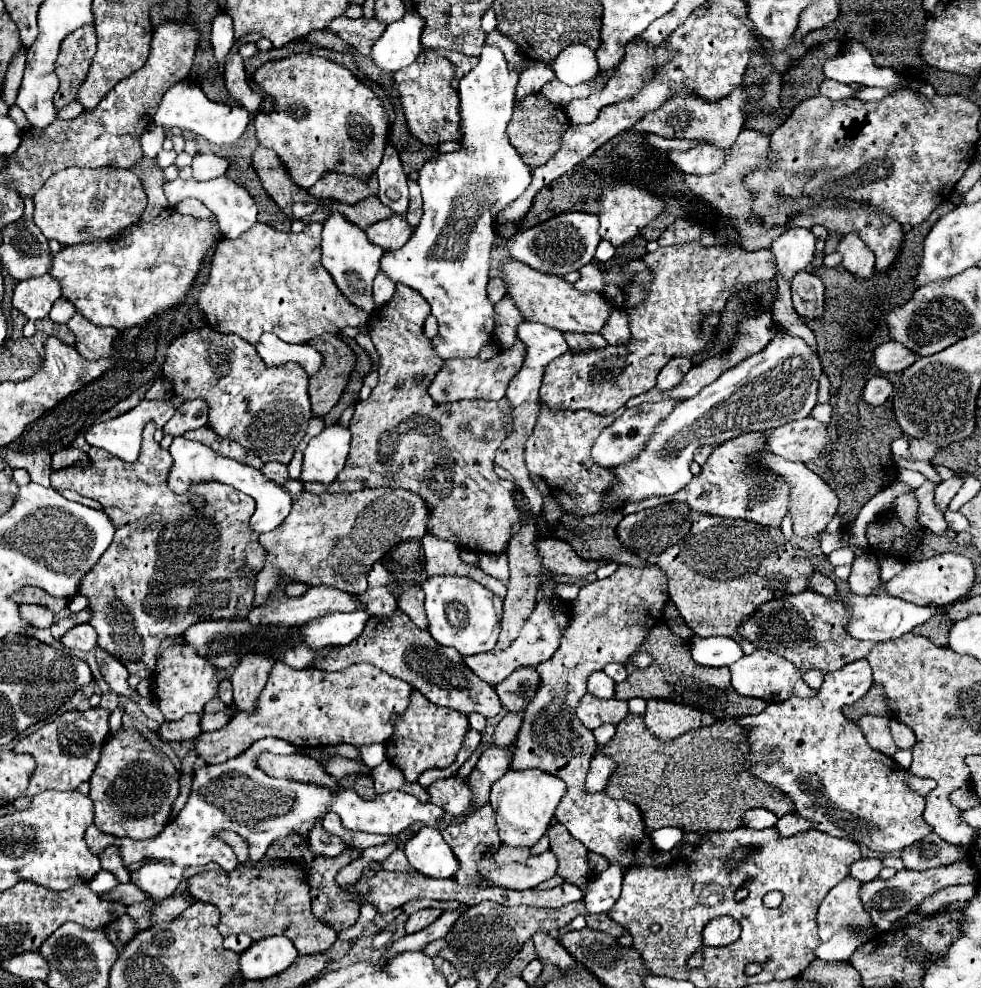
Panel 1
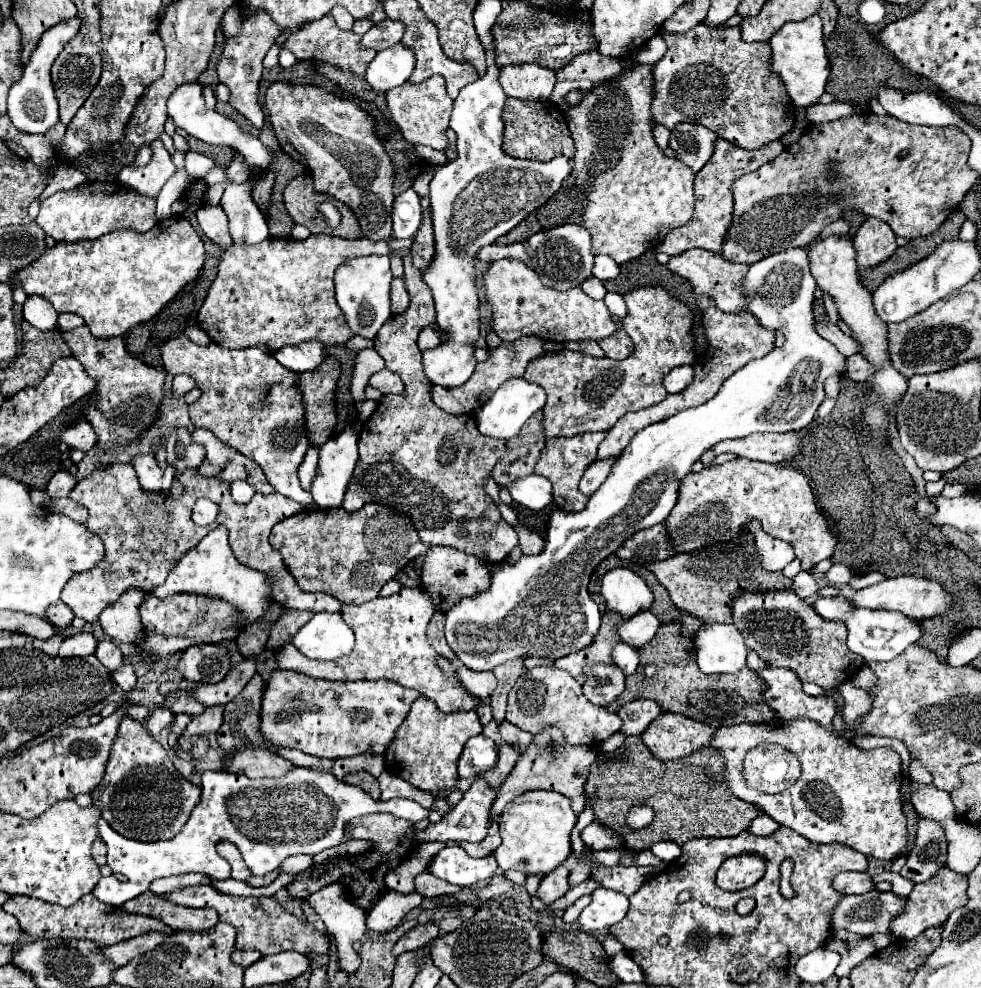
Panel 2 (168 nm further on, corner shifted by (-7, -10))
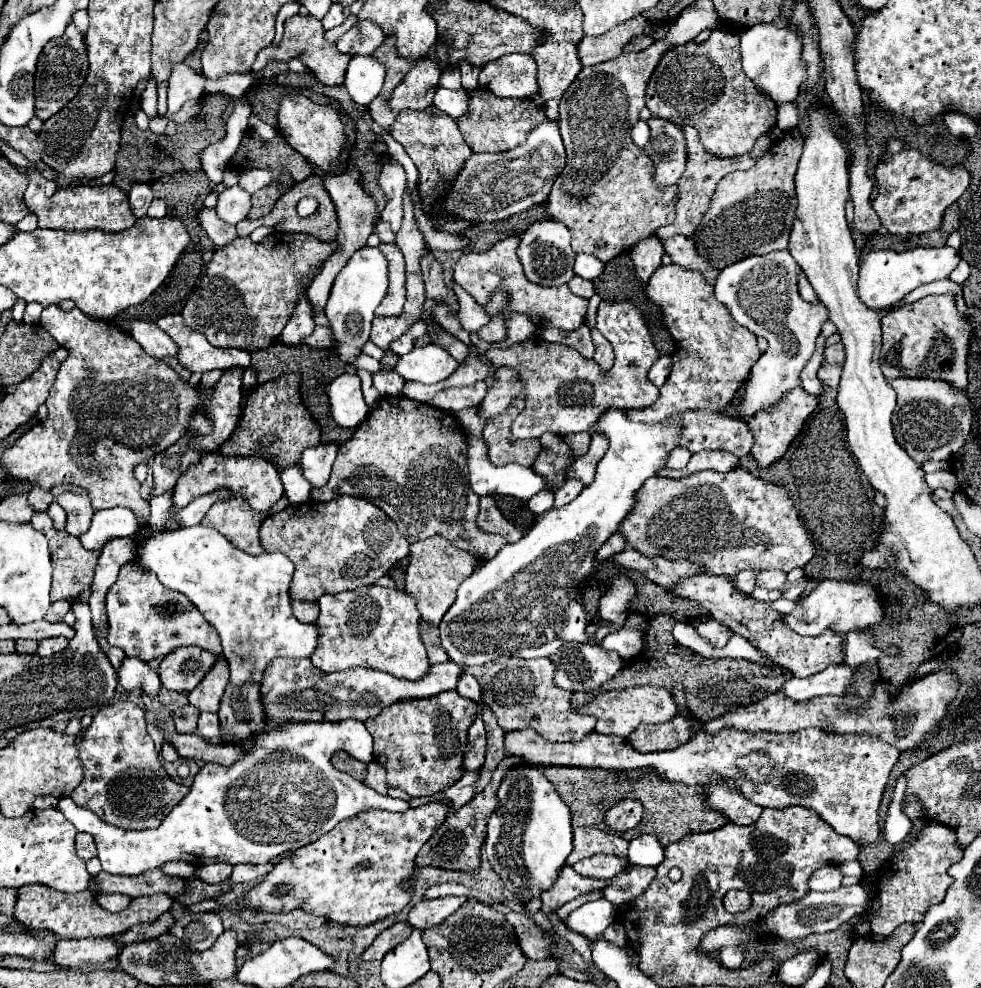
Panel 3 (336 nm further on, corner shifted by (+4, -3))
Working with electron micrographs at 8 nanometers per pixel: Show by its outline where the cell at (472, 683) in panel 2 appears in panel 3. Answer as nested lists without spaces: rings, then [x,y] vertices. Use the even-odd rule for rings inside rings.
[[[275,658],[267,672],[261,686],[263,704],[267,718],[273,724],[289,722],[289,720],[347,720],[355,718],[367,722],[369,718],[381,714],[383,708],[411,698],[429,698],[449,688],[455,688],[457,676],[463,672],[461,666],[453,662],[433,664],[419,680],[403,680],[395,678],[381,670],[371,668],[349,668],[343,672],[321,672],[317,670],[309,658]]]

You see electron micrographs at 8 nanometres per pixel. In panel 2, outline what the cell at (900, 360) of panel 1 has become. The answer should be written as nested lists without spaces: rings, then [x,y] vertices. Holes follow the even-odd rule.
[[[860,353],[848,357],[848,363],[846,363],[846,377],[850,377],[852,381],[870,381],[872,375],[876,373],[876,367]]]

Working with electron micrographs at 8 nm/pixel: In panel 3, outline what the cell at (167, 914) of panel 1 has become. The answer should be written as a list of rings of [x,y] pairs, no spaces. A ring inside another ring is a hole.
[[[113,938],[97,940],[57,940],[51,960],[67,968],[83,968],[89,964],[105,962],[111,956],[117,956],[121,946]]]

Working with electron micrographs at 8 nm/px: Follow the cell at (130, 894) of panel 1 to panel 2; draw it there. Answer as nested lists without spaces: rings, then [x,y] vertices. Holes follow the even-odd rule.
[[[146,891],[122,905],[126,913],[148,915],[158,921],[164,921],[174,931],[208,931],[218,923],[218,915],[212,909],[192,909],[184,905],[176,905],[170,899]]]

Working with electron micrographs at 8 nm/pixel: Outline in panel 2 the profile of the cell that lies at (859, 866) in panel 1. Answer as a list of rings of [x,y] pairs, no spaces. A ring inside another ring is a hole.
[[[840,873],[834,879],[834,889],[844,895],[860,895],[874,889],[874,881],[868,873]]]

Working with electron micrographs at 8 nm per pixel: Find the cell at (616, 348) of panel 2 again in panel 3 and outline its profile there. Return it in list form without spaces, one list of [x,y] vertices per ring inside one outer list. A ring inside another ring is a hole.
[[[593,328],[591,330],[591,336],[593,336],[593,344],[595,344],[595,356],[593,360],[601,366],[601,372],[609,372],[611,366],[613,366],[613,360],[615,360],[615,354],[613,354],[613,348],[609,344],[609,340],[597,330]]]

